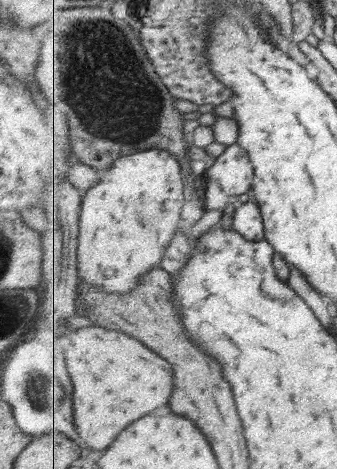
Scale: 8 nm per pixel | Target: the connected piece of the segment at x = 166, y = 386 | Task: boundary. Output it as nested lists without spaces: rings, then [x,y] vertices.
[[[120,327],[101,328],[81,328],[75,334],[67,334],[61,340],[61,334],[54,337],[65,346],[65,356],[67,356],[68,370],[73,378],[74,388],[77,384],[89,382],[95,386],[79,386],[79,398],[74,403],[75,425],[77,425],[79,435],[83,438],[84,446],[90,447],[96,453],[104,452],[107,446],[117,438],[121,430],[125,430],[131,422],[149,416],[159,410],[159,406],[167,406],[167,402],[172,400],[175,388],[175,372],[171,364],[160,354],[155,354],[154,349],[149,350],[145,344],[141,344],[137,338],[127,336],[127,332],[121,332]]]

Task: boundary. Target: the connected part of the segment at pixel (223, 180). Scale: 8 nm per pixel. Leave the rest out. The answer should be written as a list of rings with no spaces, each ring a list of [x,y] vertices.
[[[235,143],[225,148],[215,164],[205,172],[205,180],[217,179],[219,186],[231,199],[254,187],[255,167],[247,149]]]

